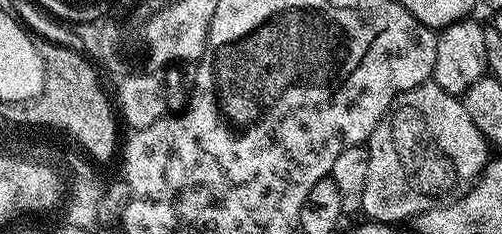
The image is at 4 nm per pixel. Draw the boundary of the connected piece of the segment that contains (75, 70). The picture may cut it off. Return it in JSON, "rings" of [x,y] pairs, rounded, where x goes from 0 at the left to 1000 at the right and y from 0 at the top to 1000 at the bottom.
{"rings":[[[120,192],[116,209],[98,209],[98,380],[92,380],[88,444],[64,466],[58,513],[70,530],[135,538],[135,556],[151,568],[191,658],[199,697],[211,697],[223,679],[225,650],[231,637],[235,650],[237,637],[237,517],[229,496],[219,402],[215,415],[201,385],[201,346],[193,333],[183,269],[187,274],[167,222],[137,209],[129,192]]]}

